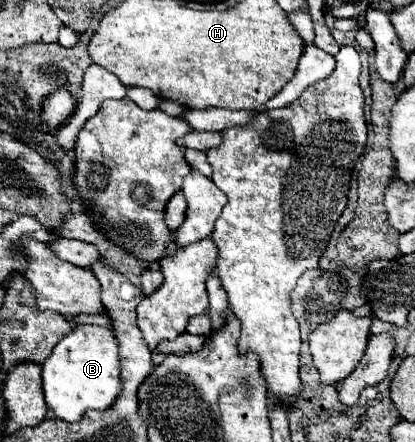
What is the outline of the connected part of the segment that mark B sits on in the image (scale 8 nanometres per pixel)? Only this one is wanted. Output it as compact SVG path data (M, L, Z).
M81 324L63 336L53 348L51 356L41 366L43 396L47 408L65 420L77 422L85 410L105 410L121 394L121 368L119 368L119 346L113 338L111 328Z

